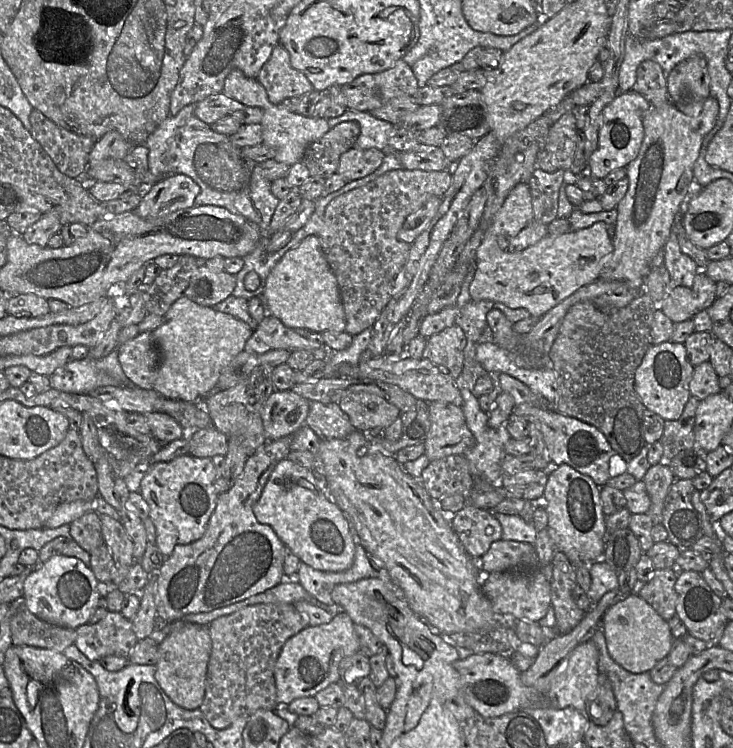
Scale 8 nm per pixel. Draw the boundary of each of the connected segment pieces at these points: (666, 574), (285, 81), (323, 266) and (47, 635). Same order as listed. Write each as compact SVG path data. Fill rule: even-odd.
M655 569L649 581L638 592L639 597L666 621L676 615L677 578L678 574L672 569Z
M279 43L256 79L265 88L273 104L280 104L288 97L301 97L314 89L305 74L291 66L289 52Z
M317 235L304 238L274 266L267 277L264 296L270 315L289 328L305 328L315 333L345 330L346 318L338 282L327 263Z
M23 597L10 603L12 644L51 649L59 653L74 645L76 631L47 623L32 614Z

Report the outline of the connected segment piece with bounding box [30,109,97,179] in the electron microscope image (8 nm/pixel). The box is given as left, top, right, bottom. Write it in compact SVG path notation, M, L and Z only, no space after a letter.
M36 109L30 114L30 123L30 134L60 172L78 179L87 174L89 155L97 140L57 126Z

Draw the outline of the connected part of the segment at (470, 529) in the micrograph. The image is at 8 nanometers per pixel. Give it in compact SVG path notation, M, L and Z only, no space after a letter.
M470 503L449 515L449 520L471 558L481 558L493 542L502 539L502 526L494 514Z

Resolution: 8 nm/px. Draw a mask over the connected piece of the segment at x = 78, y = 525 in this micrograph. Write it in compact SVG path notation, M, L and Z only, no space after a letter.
M88 511L69 524L70 537L90 553L104 543L99 514Z

